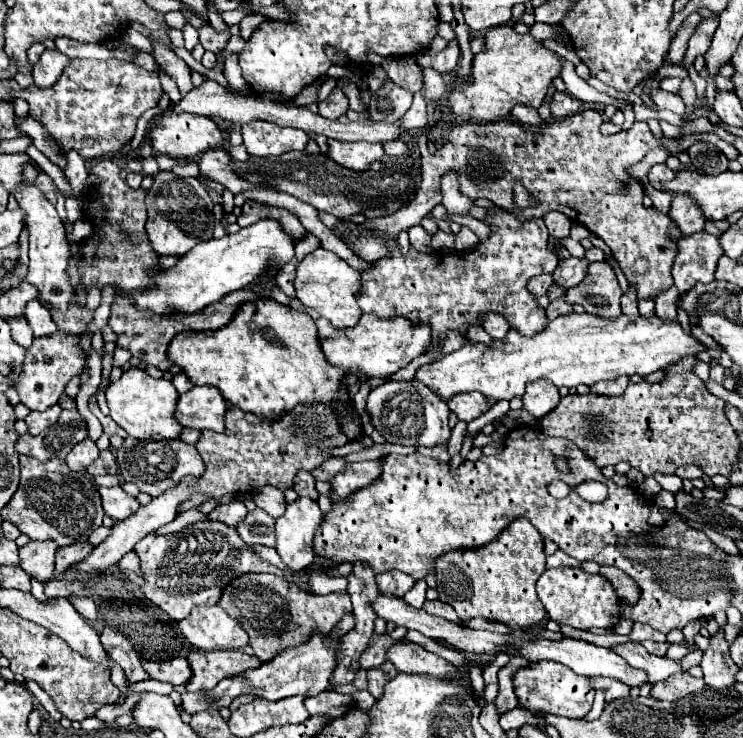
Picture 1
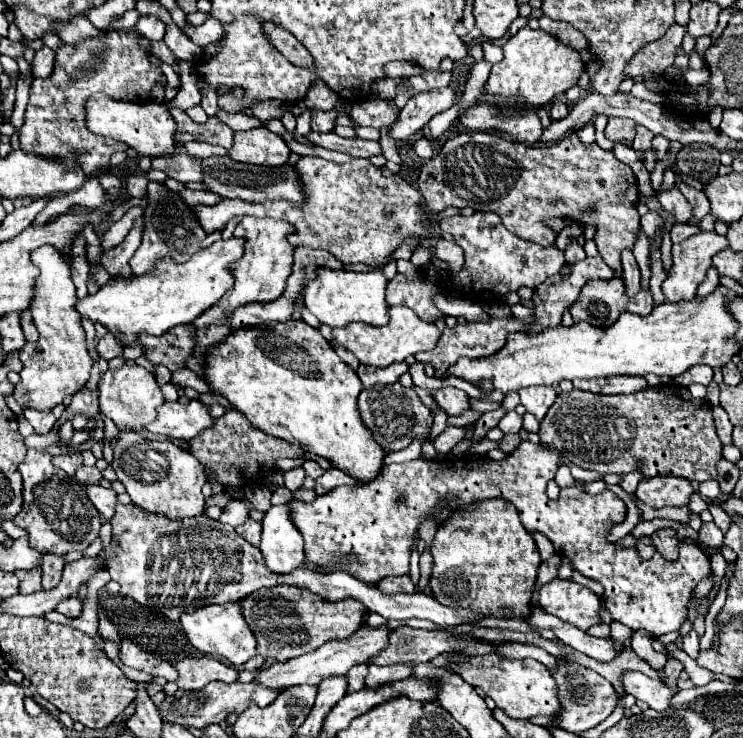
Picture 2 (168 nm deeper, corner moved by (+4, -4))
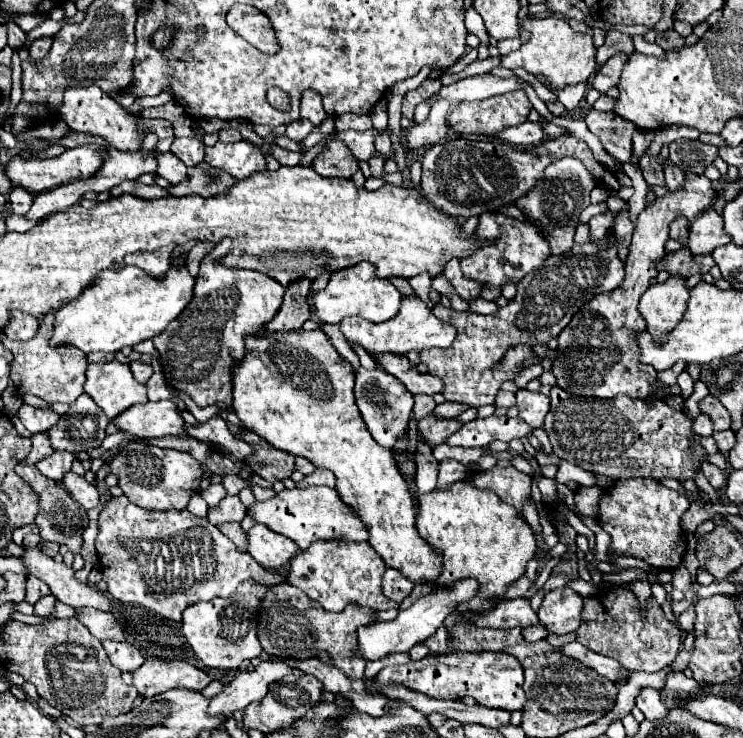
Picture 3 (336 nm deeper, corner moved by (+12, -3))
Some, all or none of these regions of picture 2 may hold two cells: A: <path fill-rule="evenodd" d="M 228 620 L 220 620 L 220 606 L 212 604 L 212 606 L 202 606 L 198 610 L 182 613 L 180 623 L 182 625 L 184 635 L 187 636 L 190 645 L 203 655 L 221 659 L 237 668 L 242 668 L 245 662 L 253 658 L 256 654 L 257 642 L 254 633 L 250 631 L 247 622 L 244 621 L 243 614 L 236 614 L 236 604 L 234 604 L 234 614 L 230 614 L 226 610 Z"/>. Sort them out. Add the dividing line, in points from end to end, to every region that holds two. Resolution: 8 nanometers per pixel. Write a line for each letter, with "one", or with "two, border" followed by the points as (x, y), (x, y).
A: one

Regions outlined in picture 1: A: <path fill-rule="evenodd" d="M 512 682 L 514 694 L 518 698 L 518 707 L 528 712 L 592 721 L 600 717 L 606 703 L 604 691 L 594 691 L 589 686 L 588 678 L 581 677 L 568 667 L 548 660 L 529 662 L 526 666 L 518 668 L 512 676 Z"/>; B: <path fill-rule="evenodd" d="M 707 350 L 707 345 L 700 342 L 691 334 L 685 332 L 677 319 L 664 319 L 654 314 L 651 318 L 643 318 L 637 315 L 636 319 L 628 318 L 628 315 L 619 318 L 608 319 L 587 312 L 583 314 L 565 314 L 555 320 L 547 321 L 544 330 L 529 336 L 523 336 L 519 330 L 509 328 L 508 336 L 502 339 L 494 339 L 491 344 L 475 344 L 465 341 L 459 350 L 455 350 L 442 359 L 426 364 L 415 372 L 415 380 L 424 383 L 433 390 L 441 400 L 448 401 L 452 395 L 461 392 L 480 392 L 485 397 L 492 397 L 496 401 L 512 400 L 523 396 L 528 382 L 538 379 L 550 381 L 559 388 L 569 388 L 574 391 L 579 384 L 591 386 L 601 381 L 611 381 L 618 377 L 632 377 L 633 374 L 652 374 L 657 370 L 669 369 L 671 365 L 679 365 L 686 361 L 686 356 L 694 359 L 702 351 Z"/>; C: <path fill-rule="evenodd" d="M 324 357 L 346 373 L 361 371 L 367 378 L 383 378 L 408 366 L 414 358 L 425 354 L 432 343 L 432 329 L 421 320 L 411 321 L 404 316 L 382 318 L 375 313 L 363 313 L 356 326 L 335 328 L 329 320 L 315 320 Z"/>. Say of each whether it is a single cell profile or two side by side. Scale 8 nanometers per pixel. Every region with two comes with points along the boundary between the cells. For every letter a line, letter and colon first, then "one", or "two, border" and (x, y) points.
A: two, border (595, 691), (591, 702), (592, 705), (583, 718)
B: one
C: one

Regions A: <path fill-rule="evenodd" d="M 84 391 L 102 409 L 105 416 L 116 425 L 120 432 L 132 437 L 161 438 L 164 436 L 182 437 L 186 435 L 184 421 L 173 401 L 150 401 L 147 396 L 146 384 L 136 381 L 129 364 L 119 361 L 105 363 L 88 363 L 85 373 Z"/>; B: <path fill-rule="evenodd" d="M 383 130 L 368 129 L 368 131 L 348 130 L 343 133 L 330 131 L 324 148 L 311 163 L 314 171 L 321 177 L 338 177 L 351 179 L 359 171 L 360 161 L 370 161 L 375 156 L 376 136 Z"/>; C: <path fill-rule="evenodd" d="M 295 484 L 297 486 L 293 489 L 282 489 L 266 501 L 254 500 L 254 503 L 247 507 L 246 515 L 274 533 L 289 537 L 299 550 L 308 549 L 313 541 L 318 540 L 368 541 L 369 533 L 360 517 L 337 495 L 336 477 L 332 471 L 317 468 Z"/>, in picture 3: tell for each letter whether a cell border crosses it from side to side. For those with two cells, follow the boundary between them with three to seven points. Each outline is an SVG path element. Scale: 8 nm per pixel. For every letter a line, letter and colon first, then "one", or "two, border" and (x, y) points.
A: two, border (149, 400), (133, 404), (111, 420)
B: two, border (339, 134), (346, 146), (358, 159)
C: two, border (297, 486), (324, 485), (334, 488)

